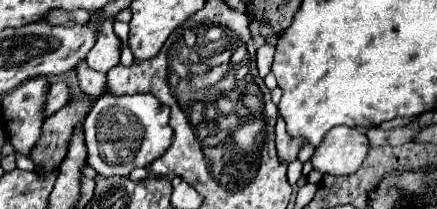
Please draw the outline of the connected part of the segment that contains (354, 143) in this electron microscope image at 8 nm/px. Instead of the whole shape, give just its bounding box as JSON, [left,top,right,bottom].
[310,125,368,175]

